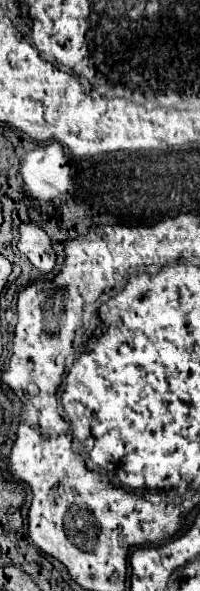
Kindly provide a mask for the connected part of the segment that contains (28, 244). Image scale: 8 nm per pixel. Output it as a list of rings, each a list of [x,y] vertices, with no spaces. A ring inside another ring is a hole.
[[[22,223],[20,225],[20,241],[18,249],[30,259],[30,263],[40,273],[52,273],[56,265],[56,253],[52,249],[50,237],[34,223]]]

